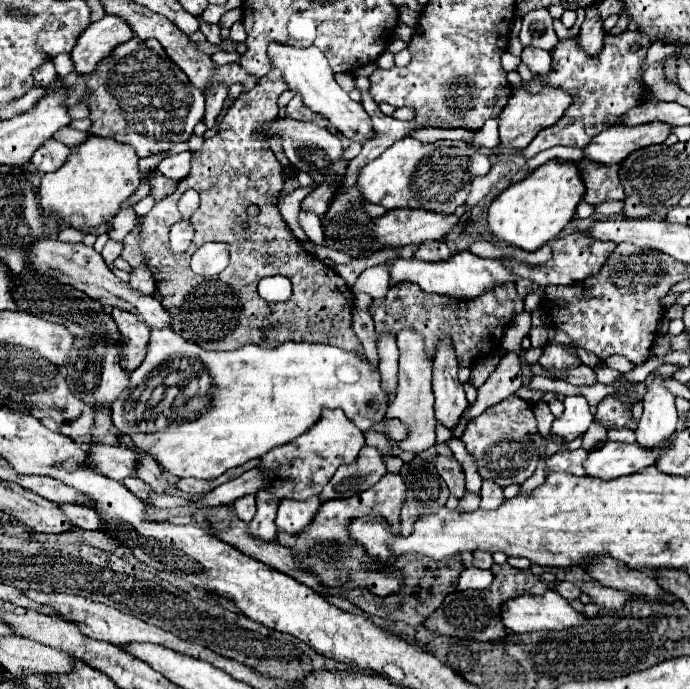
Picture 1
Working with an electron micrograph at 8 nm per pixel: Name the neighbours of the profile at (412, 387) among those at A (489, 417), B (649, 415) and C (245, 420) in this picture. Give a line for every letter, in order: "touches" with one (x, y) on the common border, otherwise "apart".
A: apart
B: apart
C: touches (385, 411)

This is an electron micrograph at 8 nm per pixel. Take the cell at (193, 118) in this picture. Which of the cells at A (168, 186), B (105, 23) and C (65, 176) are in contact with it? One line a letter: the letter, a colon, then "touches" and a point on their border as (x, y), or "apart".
A: apart
B: touches (103, 57)
C: touches (119, 142)

